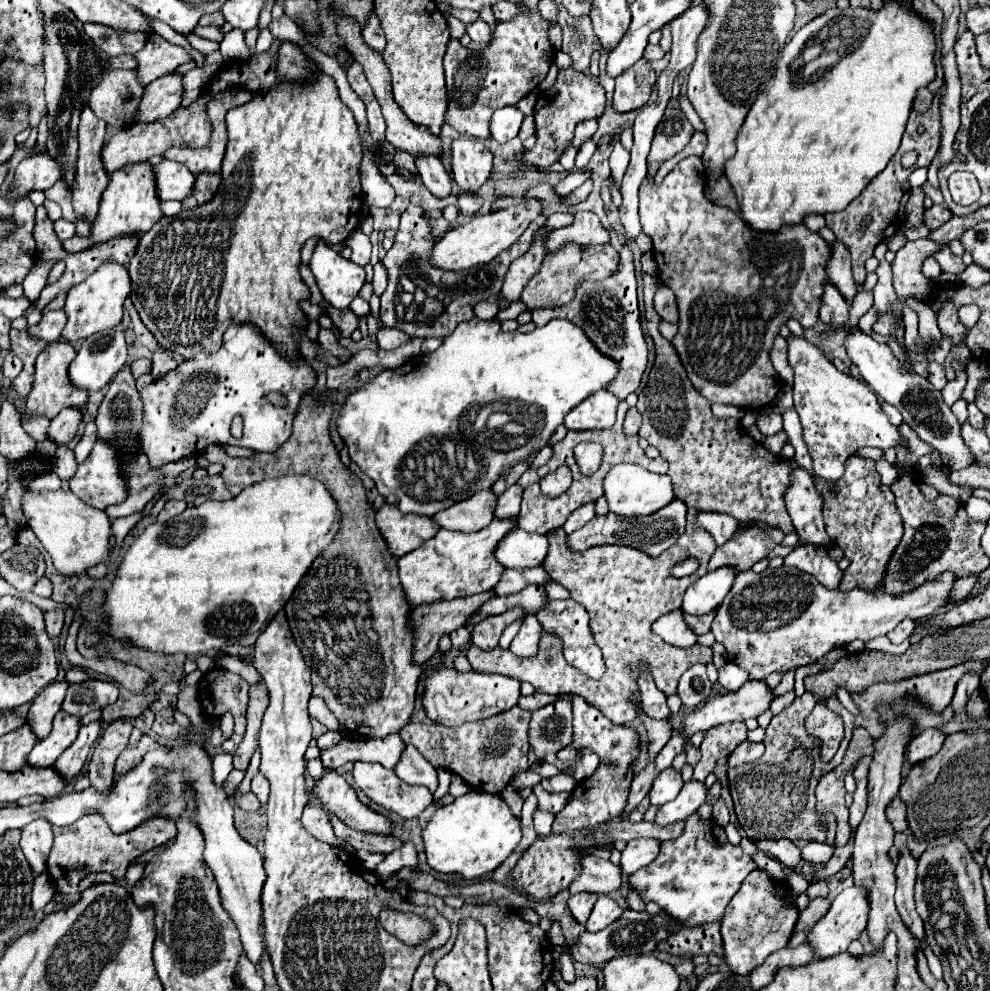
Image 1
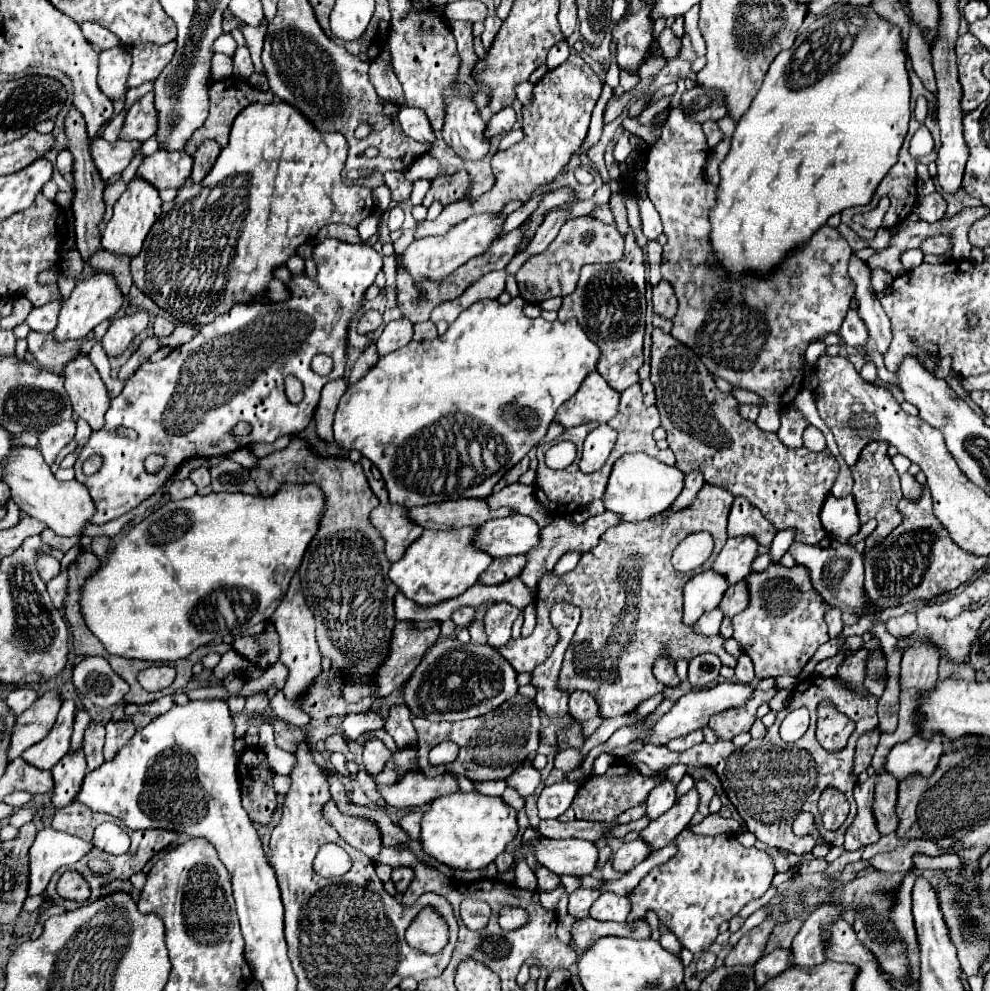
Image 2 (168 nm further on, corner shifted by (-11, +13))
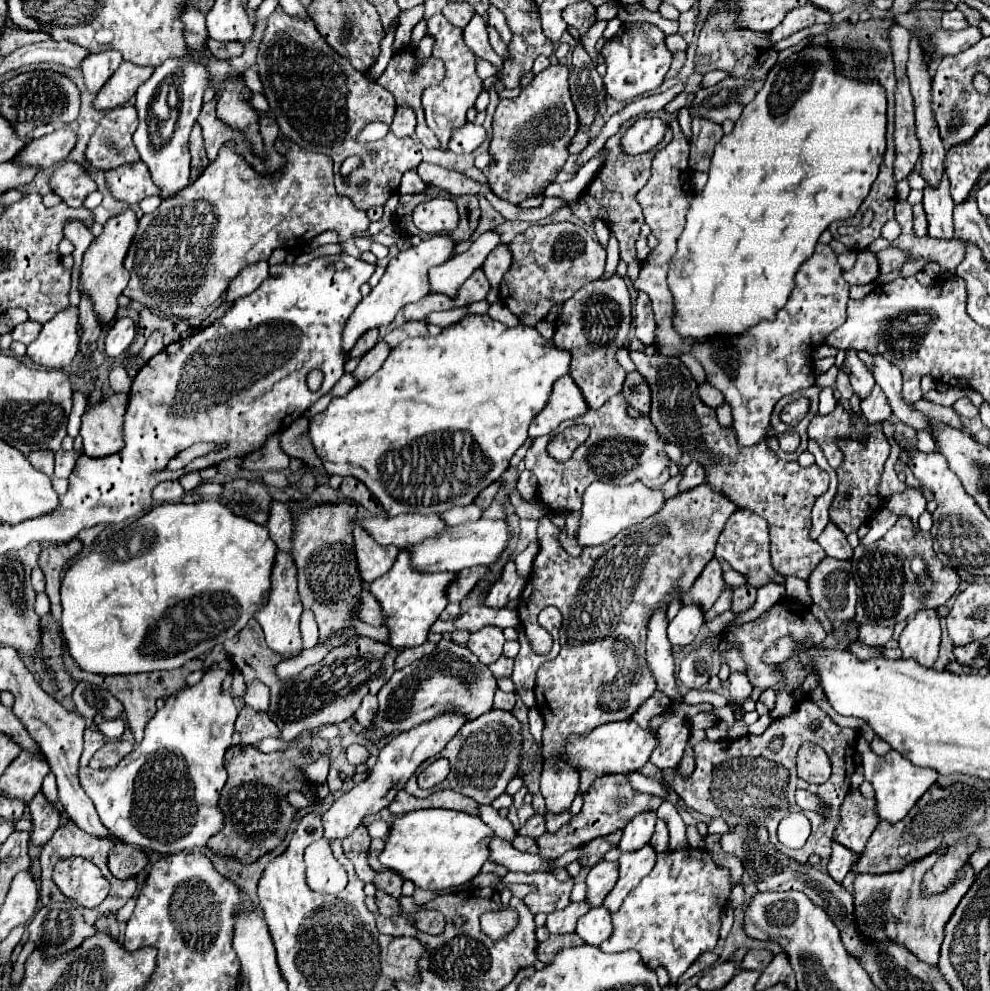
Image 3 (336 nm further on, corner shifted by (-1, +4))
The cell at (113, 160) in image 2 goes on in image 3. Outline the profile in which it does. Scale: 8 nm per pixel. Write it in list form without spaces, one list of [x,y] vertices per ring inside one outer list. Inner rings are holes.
[[[64,162],[50,180],[54,192],[72,208],[84,206],[84,200],[90,192],[96,190],[96,182],[84,164]]]

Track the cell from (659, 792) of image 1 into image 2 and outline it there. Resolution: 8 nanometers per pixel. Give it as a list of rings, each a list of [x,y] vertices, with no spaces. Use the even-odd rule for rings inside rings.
[[[662,781],[658,787],[654,787],[646,799],[646,817],[650,821],[658,819],[660,815],[664,815],[676,801],[674,795],[676,787],[670,781]]]

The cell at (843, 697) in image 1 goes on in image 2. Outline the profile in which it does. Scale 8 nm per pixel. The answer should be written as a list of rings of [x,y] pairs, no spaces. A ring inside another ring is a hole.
[[[826,539],[822,545],[804,545],[804,543],[794,543],[790,547],[792,557],[796,559],[798,565],[808,567],[812,585],[820,595],[824,595],[826,603],[830,607],[842,609],[844,625],[854,625],[866,611],[866,599],[864,599],[864,563],[862,555],[854,549],[854,545],[846,543],[836,543],[832,539]]]

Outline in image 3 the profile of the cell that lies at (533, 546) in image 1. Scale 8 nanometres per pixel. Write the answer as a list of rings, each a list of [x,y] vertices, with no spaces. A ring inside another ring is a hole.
[[[478,520],[474,524],[462,524],[462,526],[448,526],[446,532],[438,540],[428,540],[426,544],[418,544],[414,548],[408,548],[412,552],[412,564],[418,572],[460,572],[470,566],[486,564],[492,566],[500,554],[510,544],[510,530],[506,520]]]

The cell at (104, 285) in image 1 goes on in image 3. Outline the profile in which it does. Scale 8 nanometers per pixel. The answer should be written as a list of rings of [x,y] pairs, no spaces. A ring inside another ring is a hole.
[[[68,306],[58,312],[50,322],[44,324],[40,336],[28,346],[26,356],[46,368],[66,368],[78,352],[76,330],[78,330],[78,308]]]

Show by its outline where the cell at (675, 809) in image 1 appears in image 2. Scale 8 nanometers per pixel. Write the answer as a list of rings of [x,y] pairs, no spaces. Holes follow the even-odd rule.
[[[692,789],[668,811],[668,815],[662,815],[660,819],[652,821],[646,829],[642,829],[640,839],[646,839],[646,843],[650,845],[650,853],[658,851],[672,843],[680,835],[680,831],[688,827],[696,811],[698,811],[698,793],[696,789]]]

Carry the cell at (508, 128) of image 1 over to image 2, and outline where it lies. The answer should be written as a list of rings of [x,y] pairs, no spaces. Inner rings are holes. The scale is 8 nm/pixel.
[[[506,107],[498,113],[492,115],[492,119],[486,123],[486,131],[484,131],[484,139],[494,139],[496,135],[504,135],[508,133],[516,123],[516,113],[512,107]]]

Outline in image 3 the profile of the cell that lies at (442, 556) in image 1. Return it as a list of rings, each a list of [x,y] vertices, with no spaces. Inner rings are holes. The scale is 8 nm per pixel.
[[[400,550],[394,566],[368,586],[368,590],[382,604],[382,610],[390,628],[390,638],[386,640],[386,644],[398,650],[424,644],[428,636],[428,628],[438,620],[438,616],[442,614],[442,608],[450,604],[448,588],[456,580],[456,576],[458,576],[456,572],[432,572],[432,574],[416,572],[410,566],[410,552]]]

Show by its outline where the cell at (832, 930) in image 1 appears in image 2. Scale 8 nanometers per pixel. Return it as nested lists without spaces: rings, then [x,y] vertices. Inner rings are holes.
[[[826,905],[826,907],[814,909],[804,919],[798,935],[792,941],[792,947],[790,947],[790,951],[792,951],[792,963],[788,967],[792,967],[792,965],[802,965],[802,967],[816,967],[816,965],[820,965],[824,961],[824,933],[820,931],[820,927],[822,927],[822,923],[832,923],[840,915],[842,915],[842,909],[836,907],[836,905]]]

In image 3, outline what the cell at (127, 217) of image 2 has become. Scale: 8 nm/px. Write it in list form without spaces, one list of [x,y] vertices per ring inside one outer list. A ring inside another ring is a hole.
[[[124,208],[118,216],[110,218],[104,224],[104,232],[92,240],[88,250],[84,252],[84,262],[80,270],[80,290],[84,290],[92,302],[94,310],[98,314],[98,320],[110,322],[118,310],[118,296],[128,284],[128,270],[124,268],[124,258],[128,254],[128,248],[134,240],[134,234],[138,230],[138,216],[132,208]]]

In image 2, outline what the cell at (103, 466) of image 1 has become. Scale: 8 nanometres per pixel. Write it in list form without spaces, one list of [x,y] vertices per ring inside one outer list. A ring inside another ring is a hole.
[[[324,239],[314,245],[312,259],[317,265],[316,279],[310,279],[306,273],[292,275],[292,281],[286,283],[286,289],[290,291],[288,301],[238,303],[228,313],[220,315],[220,319],[214,319],[212,323],[204,325],[190,343],[172,349],[170,355],[166,355],[162,361],[144,363],[132,375],[132,379],[128,379],[122,393],[116,399],[112,399],[112,405],[106,411],[106,427],[92,433],[90,441],[80,449],[78,459],[74,463],[76,479],[88,489],[96,505],[96,513],[92,515],[90,523],[104,525],[136,509],[142,501],[146,501],[162,485],[166,485],[166,481],[170,481],[178,471],[178,467],[188,459],[222,457],[250,443],[274,443],[282,435],[296,435],[298,431],[306,429],[320,401],[322,387],[328,381],[344,377],[346,359],[348,359],[346,355],[348,327],[354,315],[364,307],[366,289],[374,283],[376,273],[382,269],[382,257],[370,245],[344,243],[338,239]],[[318,354],[328,355],[334,361],[334,369],[326,377],[320,377],[310,369],[312,357]],[[288,375],[294,375],[304,383],[304,399],[298,405],[292,405],[286,399],[284,379]],[[238,421],[248,421],[252,425],[252,433],[246,437],[228,435],[228,431]],[[120,427],[136,431],[136,437],[130,439],[118,433]],[[152,453],[164,455],[168,459],[166,467],[156,475],[148,475],[144,471],[144,459]],[[92,455],[102,457],[102,467],[92,475],[84,475],[82,463]]]

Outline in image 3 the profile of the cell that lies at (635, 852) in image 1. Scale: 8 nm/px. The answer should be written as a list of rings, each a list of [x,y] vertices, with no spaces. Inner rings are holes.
[[[600,860],[598,864],[594,864],[586,878],[588,902],[592,906],[600,906],[616,882],[618,882],[618,862]]]

